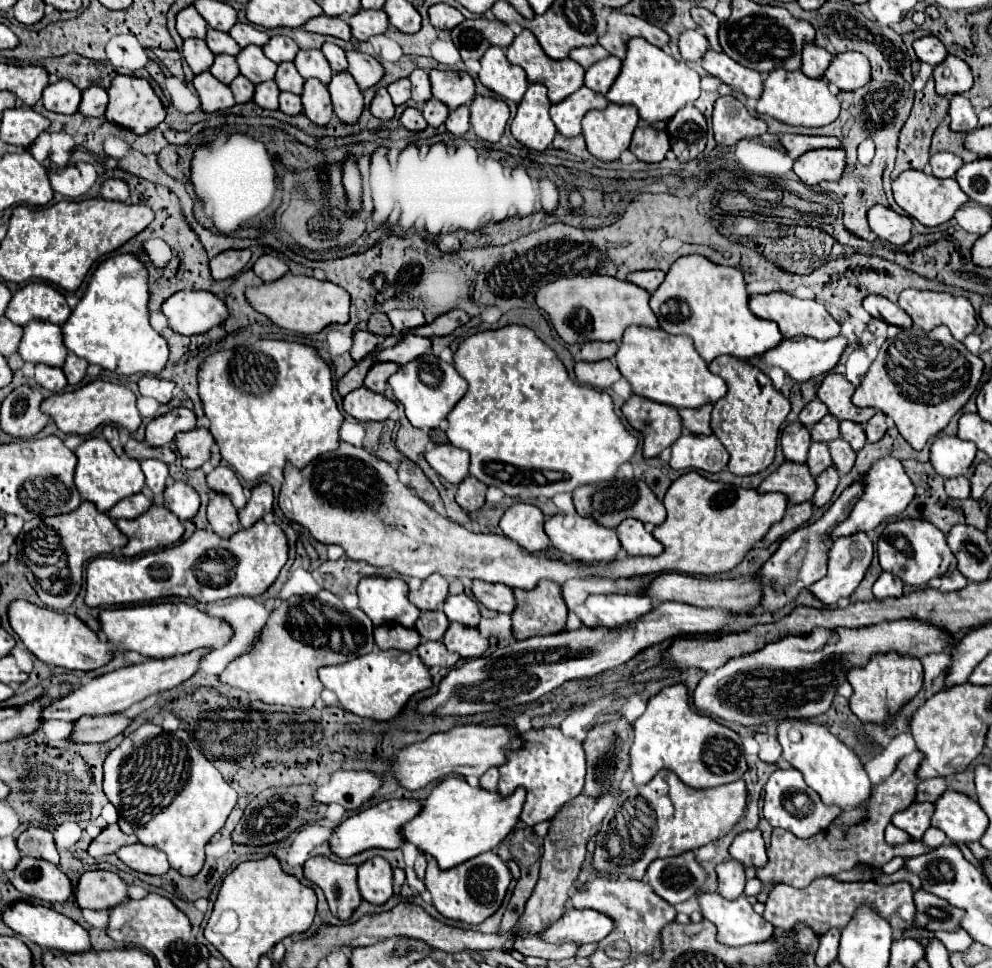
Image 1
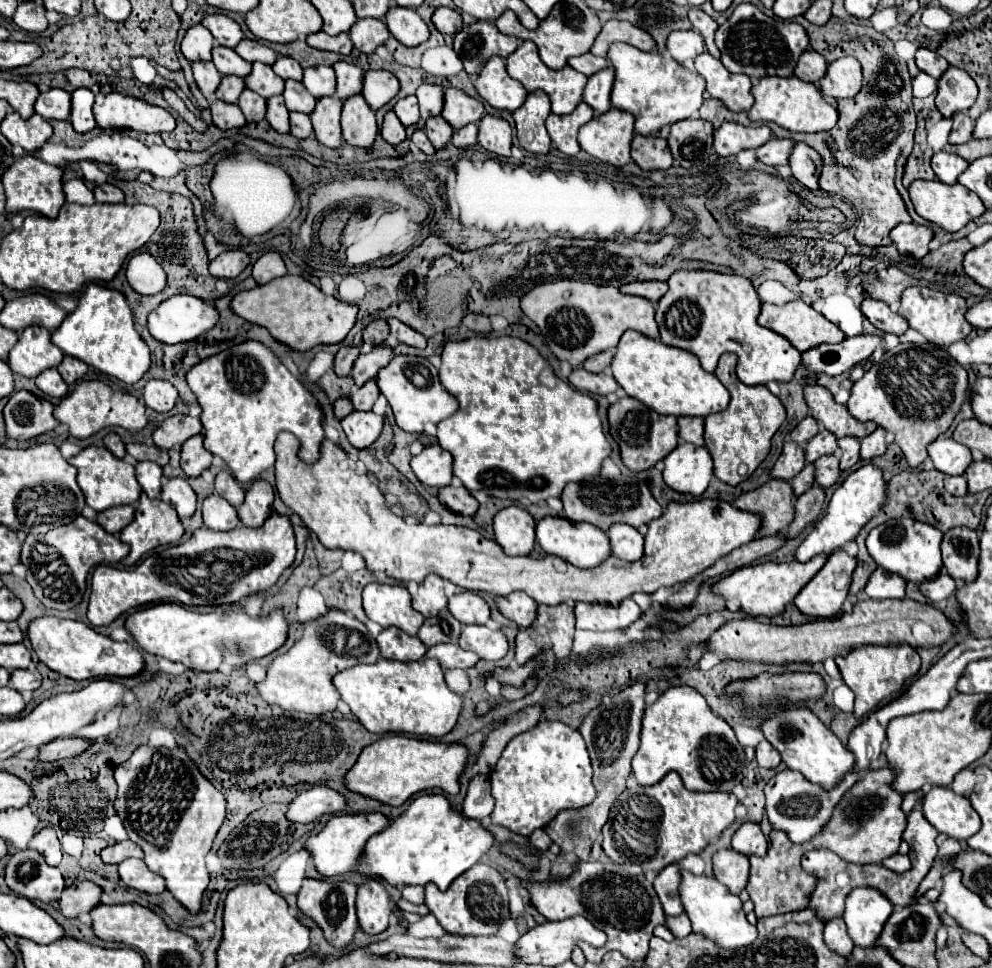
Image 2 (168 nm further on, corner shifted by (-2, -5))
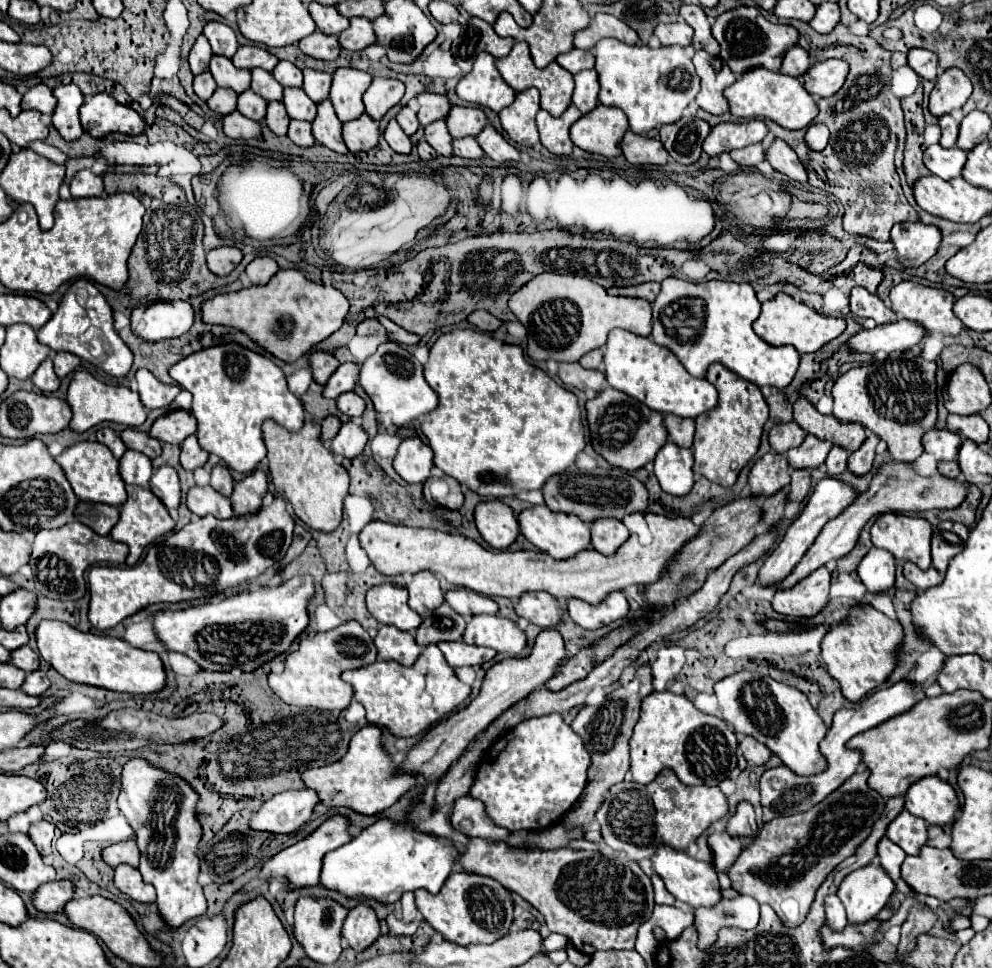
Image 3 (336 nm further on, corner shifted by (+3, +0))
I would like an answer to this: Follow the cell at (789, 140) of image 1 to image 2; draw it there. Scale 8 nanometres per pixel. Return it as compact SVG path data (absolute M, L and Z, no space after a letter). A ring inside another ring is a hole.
M770 139L768 143L764 143L762 147L756 149L756 157L764 165L788 165L788 157L790 157L792 147L794 147L794 141Z

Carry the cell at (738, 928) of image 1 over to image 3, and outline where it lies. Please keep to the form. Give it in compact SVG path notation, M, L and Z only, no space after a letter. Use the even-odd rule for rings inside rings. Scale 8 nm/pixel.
M657 848L651 858L653 870L663 878L667 890L675 896L675 900L689 904L691 908L715 908L721 902L721 886L717 872L711 862L699 862L685 852L677 852L673 848Z

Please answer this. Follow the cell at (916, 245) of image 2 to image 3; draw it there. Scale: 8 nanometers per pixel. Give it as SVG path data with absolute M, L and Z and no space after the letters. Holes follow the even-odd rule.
M899 222L891 230L891 242L895 244L897 260L907 268L915 268L937 252L941 232L937 226L921 222Z

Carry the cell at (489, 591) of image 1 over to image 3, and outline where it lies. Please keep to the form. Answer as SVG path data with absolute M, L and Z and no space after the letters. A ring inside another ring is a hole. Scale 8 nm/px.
M525 592L515 604L515 612L541 628L551 628L561 620L557 600L545 592Z

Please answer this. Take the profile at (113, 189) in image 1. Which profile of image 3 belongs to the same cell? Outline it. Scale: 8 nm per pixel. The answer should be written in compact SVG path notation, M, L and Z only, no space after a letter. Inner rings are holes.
M79 170L71 180L73 198L91 198L103 194L103 178L93 174L91 170Z

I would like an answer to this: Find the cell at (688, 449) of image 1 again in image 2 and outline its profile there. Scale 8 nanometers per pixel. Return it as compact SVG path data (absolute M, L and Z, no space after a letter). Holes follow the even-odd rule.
M680 443L664 463L664 481L678 493L702 495L712 479L712 457L706 447Z

